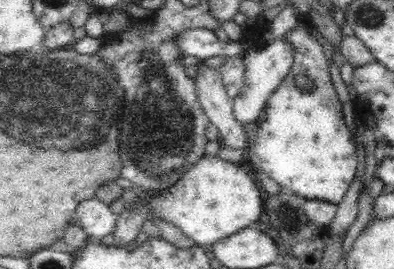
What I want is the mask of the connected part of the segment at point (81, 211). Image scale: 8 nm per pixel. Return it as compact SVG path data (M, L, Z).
M93 196L83 199L72 217L79 224L91 241L101 241L105 235L113 233L117 214L111 211L109 204Z

